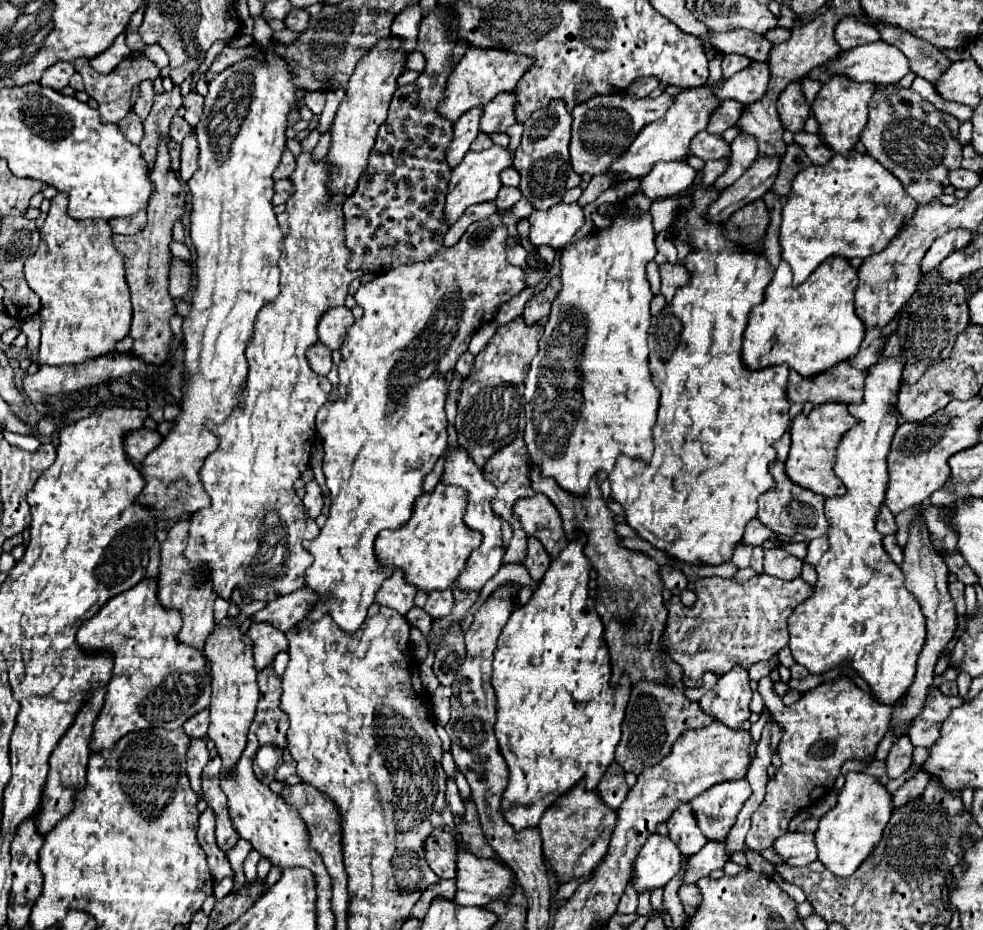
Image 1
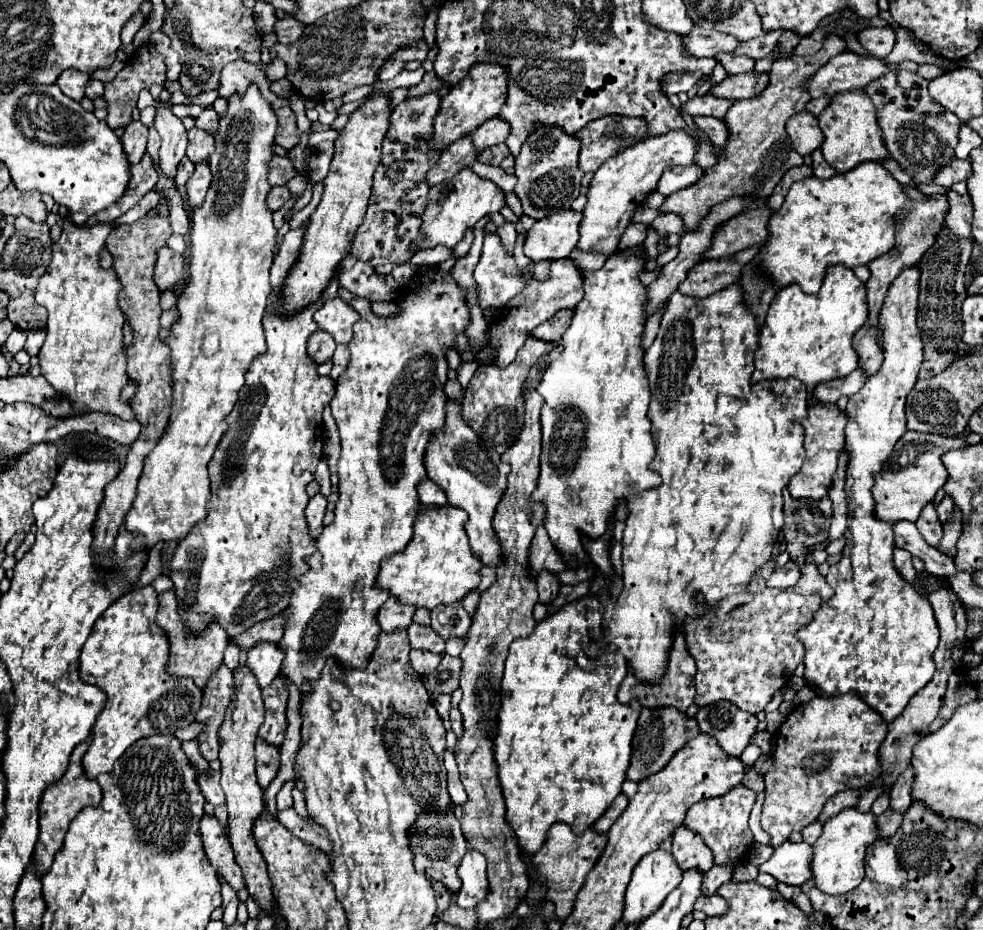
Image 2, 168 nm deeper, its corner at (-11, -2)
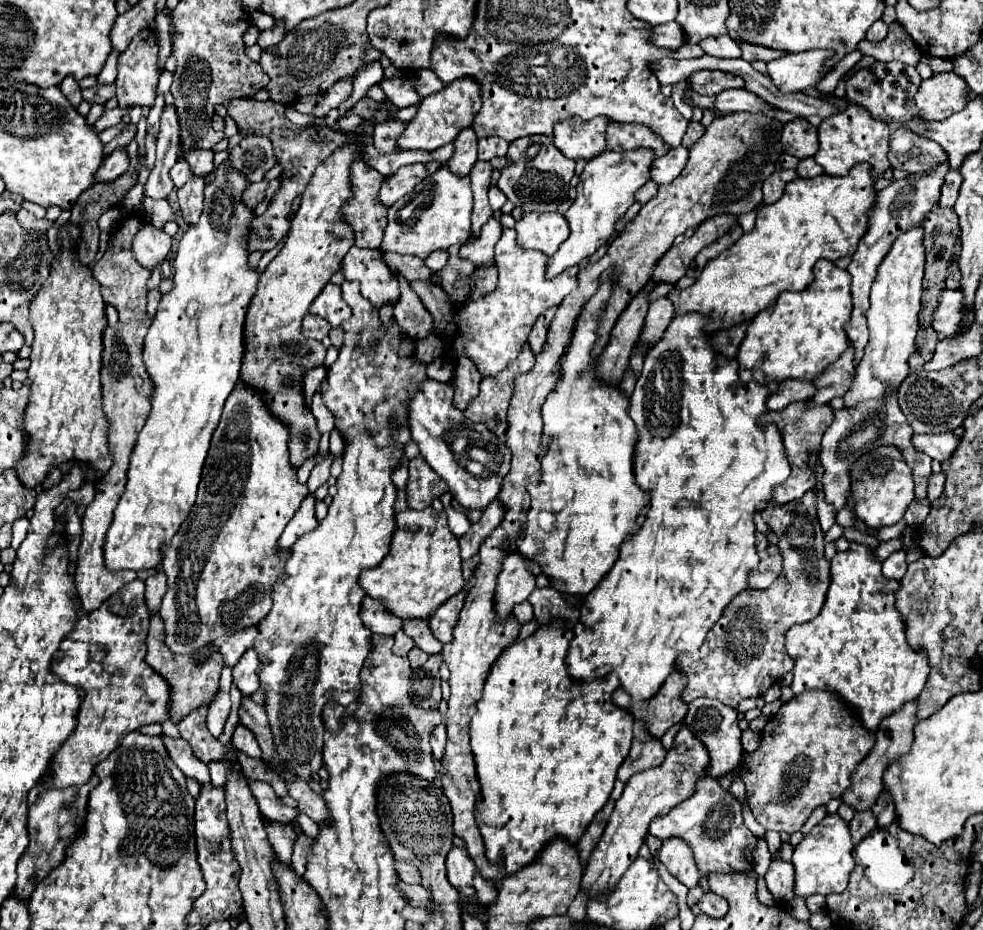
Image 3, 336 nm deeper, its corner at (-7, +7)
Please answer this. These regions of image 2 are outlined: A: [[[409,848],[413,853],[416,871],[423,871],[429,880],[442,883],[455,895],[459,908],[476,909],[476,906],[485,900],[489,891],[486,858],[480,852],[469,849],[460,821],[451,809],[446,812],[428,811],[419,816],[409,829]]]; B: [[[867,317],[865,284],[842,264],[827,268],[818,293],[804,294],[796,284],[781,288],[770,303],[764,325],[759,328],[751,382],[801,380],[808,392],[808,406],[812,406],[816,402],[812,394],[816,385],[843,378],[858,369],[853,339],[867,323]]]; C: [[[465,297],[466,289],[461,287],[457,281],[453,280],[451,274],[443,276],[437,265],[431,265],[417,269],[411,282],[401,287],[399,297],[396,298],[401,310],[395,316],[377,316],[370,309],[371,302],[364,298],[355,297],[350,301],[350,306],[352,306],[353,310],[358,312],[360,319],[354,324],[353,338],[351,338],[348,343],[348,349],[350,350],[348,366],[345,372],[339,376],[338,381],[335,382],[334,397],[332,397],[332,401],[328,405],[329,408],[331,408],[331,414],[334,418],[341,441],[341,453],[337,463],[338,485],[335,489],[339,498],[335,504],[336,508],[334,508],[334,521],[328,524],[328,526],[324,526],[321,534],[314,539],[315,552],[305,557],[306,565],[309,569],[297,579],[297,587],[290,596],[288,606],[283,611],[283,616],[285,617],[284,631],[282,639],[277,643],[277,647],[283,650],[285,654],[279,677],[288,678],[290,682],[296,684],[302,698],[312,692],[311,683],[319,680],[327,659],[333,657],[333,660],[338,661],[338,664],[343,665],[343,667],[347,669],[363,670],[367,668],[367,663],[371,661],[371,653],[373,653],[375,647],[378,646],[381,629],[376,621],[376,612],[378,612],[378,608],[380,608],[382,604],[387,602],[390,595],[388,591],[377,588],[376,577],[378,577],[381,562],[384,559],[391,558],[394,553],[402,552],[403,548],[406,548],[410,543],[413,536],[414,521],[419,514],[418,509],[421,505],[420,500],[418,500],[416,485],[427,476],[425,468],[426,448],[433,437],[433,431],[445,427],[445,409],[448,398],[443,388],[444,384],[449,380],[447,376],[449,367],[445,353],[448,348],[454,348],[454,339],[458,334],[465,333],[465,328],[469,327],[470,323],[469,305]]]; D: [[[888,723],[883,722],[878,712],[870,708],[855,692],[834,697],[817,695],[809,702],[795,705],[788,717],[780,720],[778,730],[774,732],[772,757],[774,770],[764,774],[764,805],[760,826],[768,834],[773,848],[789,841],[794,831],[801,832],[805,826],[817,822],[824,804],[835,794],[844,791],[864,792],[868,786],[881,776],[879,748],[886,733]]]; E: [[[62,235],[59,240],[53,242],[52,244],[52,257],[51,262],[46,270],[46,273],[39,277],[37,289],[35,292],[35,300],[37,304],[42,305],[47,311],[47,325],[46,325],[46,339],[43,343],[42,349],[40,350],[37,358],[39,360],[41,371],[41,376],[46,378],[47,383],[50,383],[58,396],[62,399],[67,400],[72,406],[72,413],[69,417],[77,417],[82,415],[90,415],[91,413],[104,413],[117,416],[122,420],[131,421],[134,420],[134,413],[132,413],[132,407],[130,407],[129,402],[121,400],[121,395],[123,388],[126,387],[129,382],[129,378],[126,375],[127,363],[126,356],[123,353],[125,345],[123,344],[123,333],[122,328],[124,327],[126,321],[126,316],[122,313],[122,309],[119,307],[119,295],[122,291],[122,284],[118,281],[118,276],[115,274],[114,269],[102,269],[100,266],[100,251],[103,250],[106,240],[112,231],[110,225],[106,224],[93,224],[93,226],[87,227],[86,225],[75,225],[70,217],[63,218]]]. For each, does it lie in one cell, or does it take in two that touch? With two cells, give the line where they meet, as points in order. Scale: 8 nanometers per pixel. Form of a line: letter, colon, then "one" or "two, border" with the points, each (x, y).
A: two, border (469, 849), (461, 857), (457, 865), (456, 873), (460, 881), (460, 887), (456, 895)
B: one
C: one
D: one
E: one

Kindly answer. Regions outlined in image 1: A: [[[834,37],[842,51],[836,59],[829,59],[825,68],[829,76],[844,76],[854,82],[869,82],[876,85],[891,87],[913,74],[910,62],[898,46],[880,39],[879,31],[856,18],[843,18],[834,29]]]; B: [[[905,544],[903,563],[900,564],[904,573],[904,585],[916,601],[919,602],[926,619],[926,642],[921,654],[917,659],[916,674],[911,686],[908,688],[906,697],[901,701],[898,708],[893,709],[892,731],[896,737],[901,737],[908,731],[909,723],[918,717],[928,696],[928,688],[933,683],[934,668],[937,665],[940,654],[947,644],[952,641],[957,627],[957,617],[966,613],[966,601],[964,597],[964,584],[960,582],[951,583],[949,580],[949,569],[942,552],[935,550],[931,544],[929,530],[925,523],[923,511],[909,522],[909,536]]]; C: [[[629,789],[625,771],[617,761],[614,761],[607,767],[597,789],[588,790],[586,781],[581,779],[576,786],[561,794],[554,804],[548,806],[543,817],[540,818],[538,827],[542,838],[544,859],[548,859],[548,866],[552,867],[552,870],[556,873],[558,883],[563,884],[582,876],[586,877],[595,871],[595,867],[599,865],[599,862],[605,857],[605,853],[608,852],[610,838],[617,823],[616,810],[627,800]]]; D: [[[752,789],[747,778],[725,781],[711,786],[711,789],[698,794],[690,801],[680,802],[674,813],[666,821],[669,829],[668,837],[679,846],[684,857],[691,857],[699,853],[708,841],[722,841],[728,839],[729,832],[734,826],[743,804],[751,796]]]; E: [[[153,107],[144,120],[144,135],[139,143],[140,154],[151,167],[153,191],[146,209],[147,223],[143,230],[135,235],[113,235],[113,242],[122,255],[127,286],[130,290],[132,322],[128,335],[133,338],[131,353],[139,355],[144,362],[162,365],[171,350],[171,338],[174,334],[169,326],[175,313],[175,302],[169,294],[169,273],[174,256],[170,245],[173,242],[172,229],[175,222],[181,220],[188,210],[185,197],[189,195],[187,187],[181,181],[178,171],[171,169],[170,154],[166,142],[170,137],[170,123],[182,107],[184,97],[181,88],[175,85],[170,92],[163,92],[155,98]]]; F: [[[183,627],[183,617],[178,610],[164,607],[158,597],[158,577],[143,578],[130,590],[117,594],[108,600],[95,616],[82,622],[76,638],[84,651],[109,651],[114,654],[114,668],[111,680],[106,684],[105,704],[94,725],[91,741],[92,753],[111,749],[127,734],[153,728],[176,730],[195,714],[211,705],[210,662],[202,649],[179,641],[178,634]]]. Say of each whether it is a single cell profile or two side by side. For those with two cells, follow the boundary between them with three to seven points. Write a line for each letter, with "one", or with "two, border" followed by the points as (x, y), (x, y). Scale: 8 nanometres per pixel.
A: two, border (880, 39), (856, 45), (842, 51)
B: two, border (948, 584), (947, 590), (955, 603), (955, 612), (958, 615)
C: two, border (597, 788), (599, 796), (615, 810)
D: two, border (690, 800), (691, 812), (698, 828), (708, 840)
E: two, border (167, 139), (165, 138), (157, 146), (151, 168)
F: one

